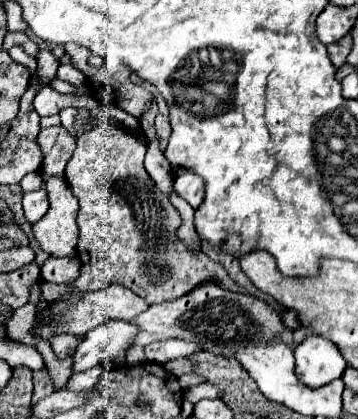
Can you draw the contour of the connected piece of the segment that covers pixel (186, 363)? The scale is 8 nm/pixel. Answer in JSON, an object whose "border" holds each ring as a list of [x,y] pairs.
{"border":[[[179,358],[165,363],[164,368],[167,372],[179,377],[183,374],[192,373],[194,364],[194,362],[187,358]]]}

